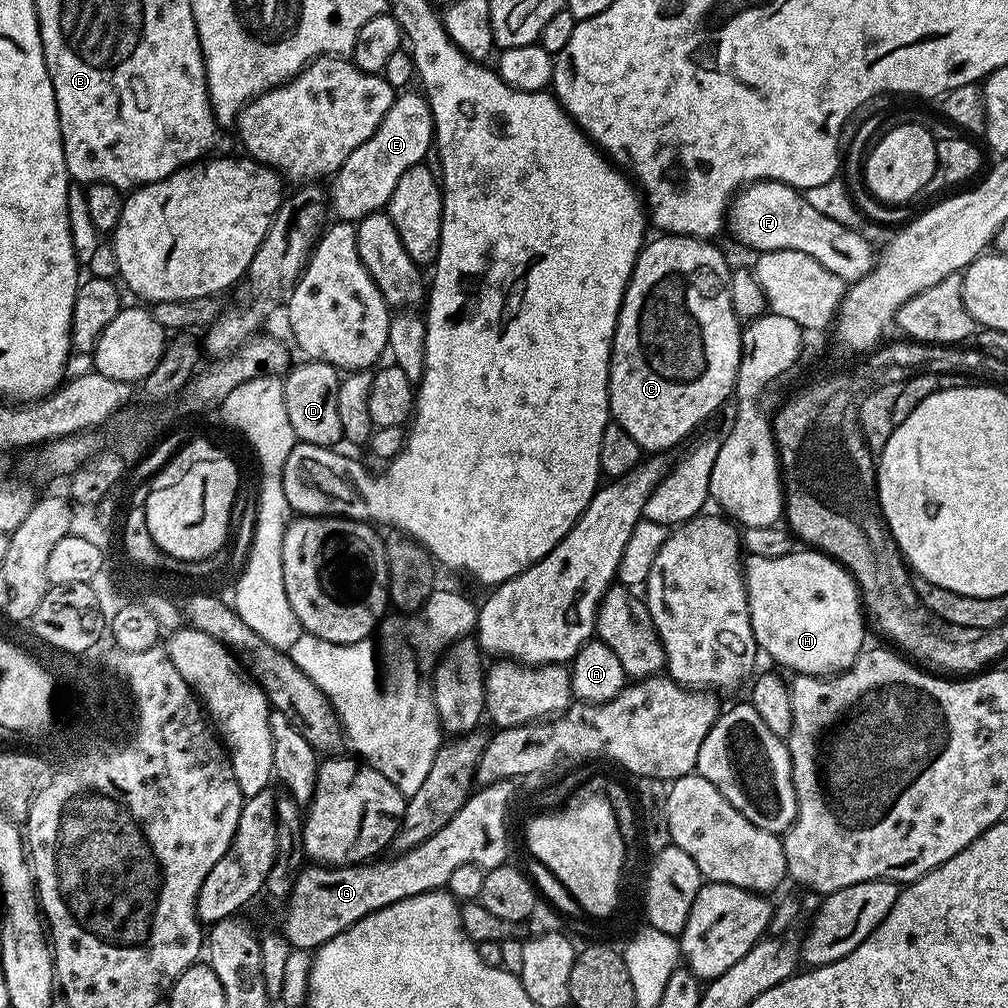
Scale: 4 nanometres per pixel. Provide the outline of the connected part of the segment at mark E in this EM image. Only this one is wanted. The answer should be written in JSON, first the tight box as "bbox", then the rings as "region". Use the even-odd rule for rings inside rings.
{"bbox":[330,93,435,222],"region":[[[401,93],[392,104],[390,110],[386,112],[386,117],[379,123],[378,130],[342,162],[340,169],[331,177],[330,183],[330,212],[337,221],[355,222],[361,220],[366,214],[381,211],[393,194],[395,186],[402,174],[412,165],[421,163],[434,146],[435,128],[433,126],[432,111],[429,109],[427,100],[421,93],[410,94]]]}

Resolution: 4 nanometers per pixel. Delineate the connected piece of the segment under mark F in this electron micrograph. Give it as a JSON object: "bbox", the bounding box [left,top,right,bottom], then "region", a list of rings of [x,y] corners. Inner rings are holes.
{"bbox":[726,180,877,282],"region":[[[756,180],[753,184],[741,187],[740,191],[732,197],[728,210],[726,213],[726,228],[727,231],[732,231],[732,236],[736,240],[741,240],[748,248],[753,248],[753,253],[759,254],[762,252],[773,252],[774,250],[798,250],[802,254],[810,254],[810,258],[814,258],[814,262],[820,263],[822,266],[826,266],[826,270],[830,270],[830,274],[838,274],[838,278],[842,278],[846,282],[853,280],[861,280],[863,276],[872,269],[872,265],[875,264],[877,253],[872,252],[872,244],[861,233],[862,231],[855,228],[847,228],[846,225],[840,225],[838,222],[834,222],[831,218],[826,218],[821,211],[814,210],[810,206],[810,202],[807,201],[805,193],[789,186],[789,184],[783,184],[777,180]]]}

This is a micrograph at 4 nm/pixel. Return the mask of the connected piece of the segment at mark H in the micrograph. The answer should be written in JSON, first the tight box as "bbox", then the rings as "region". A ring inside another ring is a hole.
{"bbox":[744,550,866,678],"region":[[[794,550],[790,554],[782,554],[782,558],[758,558],[751,557],[744,566],[744,583],[748,585],[748,609],[750,610],[750,626],[752,633],[756,639],[757,649],[761,653],[764,652],[773,660],[781,669],[789,668],[789,673],[801,674],[804,676],[823,676],[825,678],[844,671],[860,655],[864,644],[864,620],[866,621],[866,609],[860,599],[860,590],[856,586],[856,580],[848,573],[847,568],[838,561],[833,560],[831,556],[827,556],[825,552],[819,550],[804,550],[808,552],[800,552]]]}

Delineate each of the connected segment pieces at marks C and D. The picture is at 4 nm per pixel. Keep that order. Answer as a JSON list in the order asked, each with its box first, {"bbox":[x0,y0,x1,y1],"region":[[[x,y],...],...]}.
[{"bbox":[608,234,742,454],"region":[[[671,234],[657,235],[657,240],[649,239],[641,248],[636,265],[632,271],[630,282],[624,291],[624,301],[620,307],[620,313],[616,319],[616,329],[612,339],[612,357],[608,363],[608,410],[611,419],[638,446],[648,454],[664,454],[675,446],[679,440],[684,440],[711,412],[716,412],[724,404],[724,399],[733,395],[738,374],[738,362],[740,361],[740,334],[742,321],[734,314],[734,306],[730,298],[730,282],[733,269],[728,268],[728,260],[720,248],[715,248],[715,243],[698,236],[674,236]]]},{"bbox":[283,360,344,448],"region":[[[308,360],[291,369],[283,377],[286,414],[290,414],[290,426],[301,444],[313,444],[332,448],[344,440],[342,421],[338,418],[338,386],[342,376],[332,364],[320,360]]]}]

